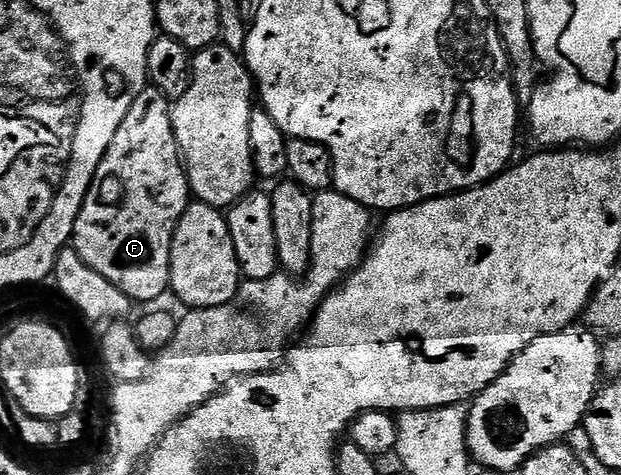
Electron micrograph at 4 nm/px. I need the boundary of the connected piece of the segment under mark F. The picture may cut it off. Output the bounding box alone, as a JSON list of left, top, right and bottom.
[71,86,190,302]

